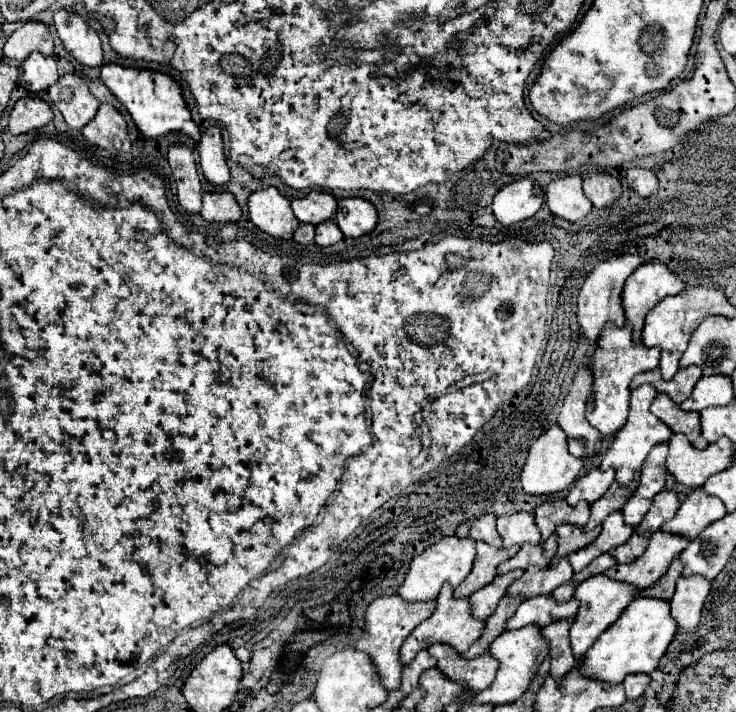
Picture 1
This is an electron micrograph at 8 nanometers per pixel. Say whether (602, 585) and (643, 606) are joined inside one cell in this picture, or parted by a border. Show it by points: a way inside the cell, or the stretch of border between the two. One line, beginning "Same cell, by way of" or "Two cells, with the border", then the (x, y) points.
Two cells, with the border (580, 660), (595, 644), (601, 633), (606, 631), (627, 610), (627, 607), (631, 604), (637, 593)

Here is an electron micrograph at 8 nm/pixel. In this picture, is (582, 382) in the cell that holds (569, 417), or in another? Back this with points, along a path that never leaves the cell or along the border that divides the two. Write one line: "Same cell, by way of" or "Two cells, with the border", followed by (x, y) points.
Same cell, by way of (570, 400)

